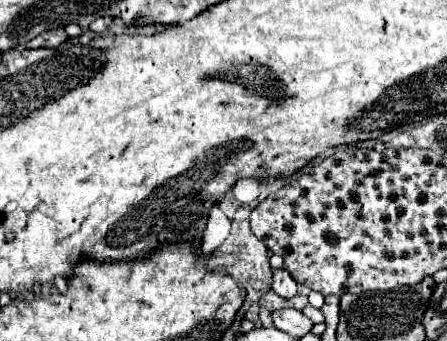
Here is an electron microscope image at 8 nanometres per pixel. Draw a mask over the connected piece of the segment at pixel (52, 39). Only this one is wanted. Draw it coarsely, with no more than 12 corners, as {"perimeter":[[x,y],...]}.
{"perimeter":[[53,29],[27,43],[29,49],[59,47],[69,37],[65,29]]}

